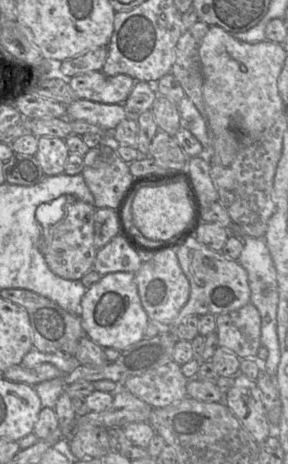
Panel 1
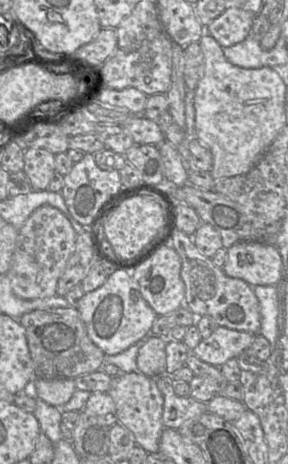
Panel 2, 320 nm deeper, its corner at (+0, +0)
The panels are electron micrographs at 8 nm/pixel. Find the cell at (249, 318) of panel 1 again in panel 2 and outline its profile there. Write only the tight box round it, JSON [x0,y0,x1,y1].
[191,326,255,367]

